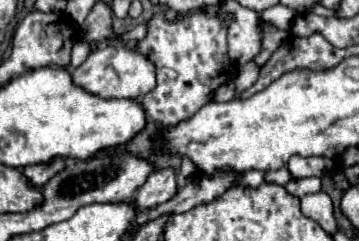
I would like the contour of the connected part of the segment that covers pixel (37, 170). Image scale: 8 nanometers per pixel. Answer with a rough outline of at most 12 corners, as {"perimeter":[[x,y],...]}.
{"perimeter":[[64,160],[24,168],[32,188],[42,188],[62,168]]}

